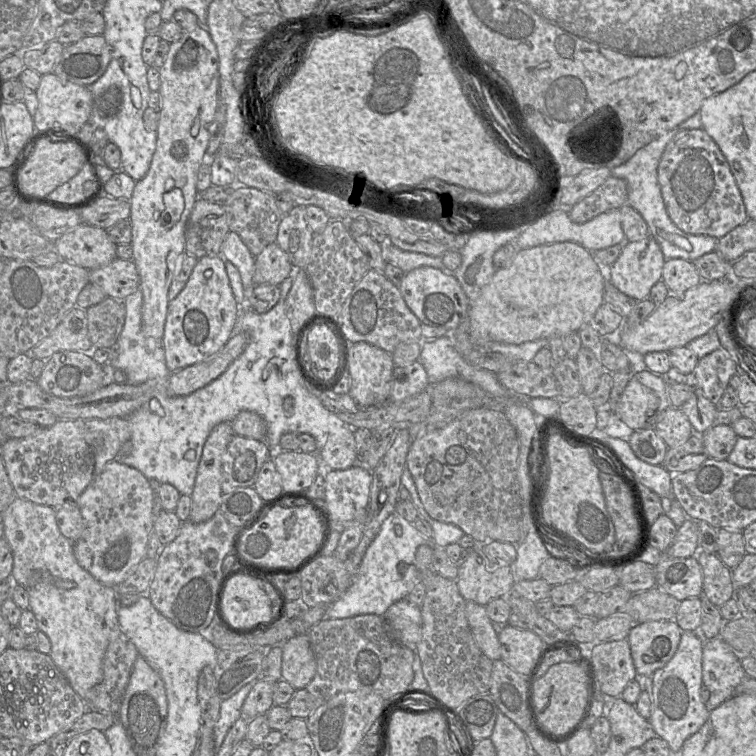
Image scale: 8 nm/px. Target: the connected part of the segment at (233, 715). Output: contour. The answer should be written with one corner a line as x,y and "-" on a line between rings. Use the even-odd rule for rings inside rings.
254,683
245,685
229,699
221,702
219,718
214,726
215,754
221,747
230,728
241,717
242,705
249,692
252,690
253,685

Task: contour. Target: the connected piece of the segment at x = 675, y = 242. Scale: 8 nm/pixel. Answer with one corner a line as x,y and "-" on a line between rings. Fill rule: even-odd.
695,114
677,127
664,133
639,149
628,161
611,169
611,176
621,178
628,185
627,204
633,207
646,221
650,235
659,244
666,260
681,258
693,261
704,254
715,251
718,239
708,235
688,234
678,228
670,219
658,182
658,166
662,154
671,139
680,131
702,128
701,114

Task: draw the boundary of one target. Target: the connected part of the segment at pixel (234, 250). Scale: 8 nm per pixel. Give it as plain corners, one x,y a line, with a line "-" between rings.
230,231
221,247
221,256
238,269
245,290
245,298
250,296
253,287
255,257
251,254
240,236

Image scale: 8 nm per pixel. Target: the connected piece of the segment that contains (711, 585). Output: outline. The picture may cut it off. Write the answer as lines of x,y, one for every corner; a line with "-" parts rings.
698,552
695,557
703,572
703,594
717,607
734,598
732,569
728,568
717,556

